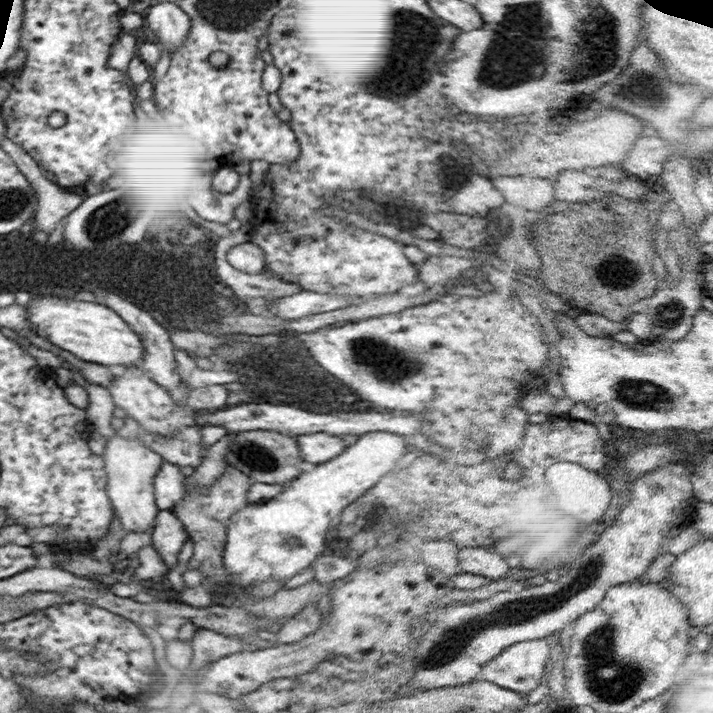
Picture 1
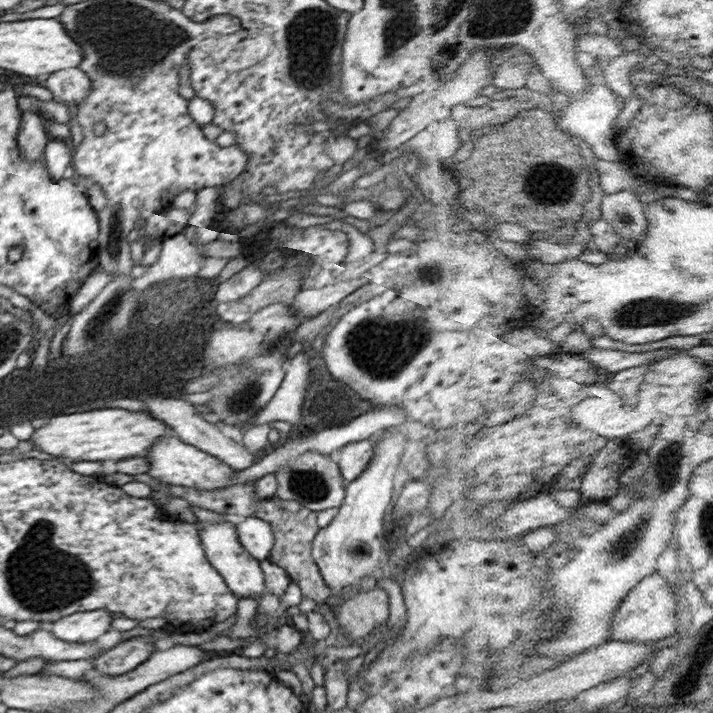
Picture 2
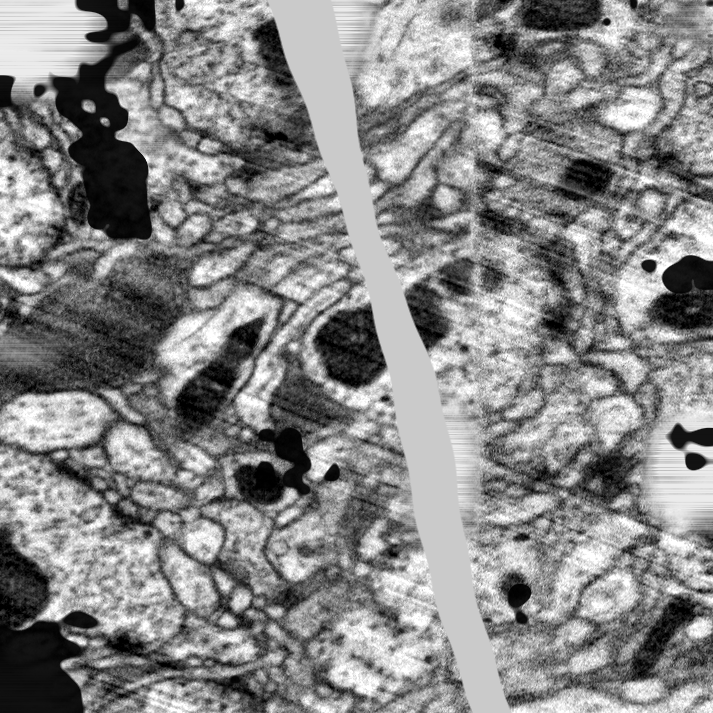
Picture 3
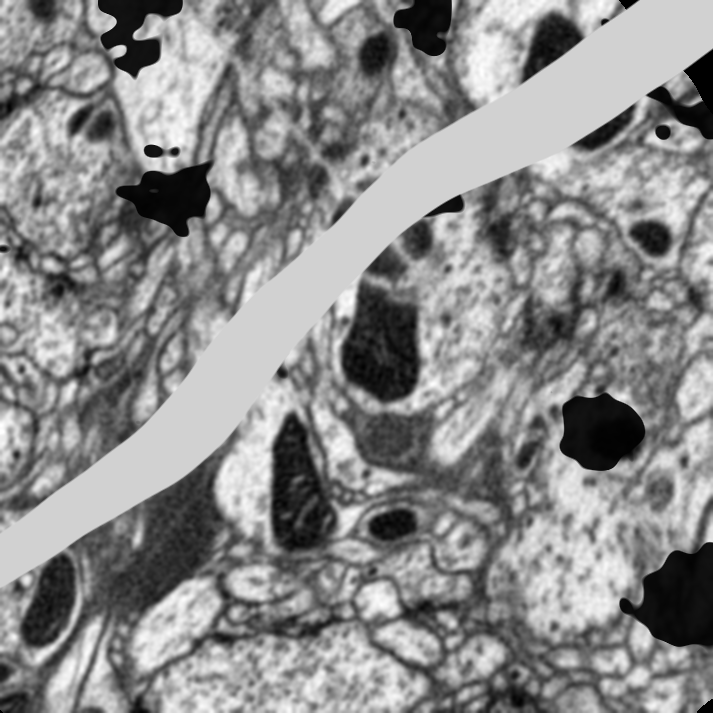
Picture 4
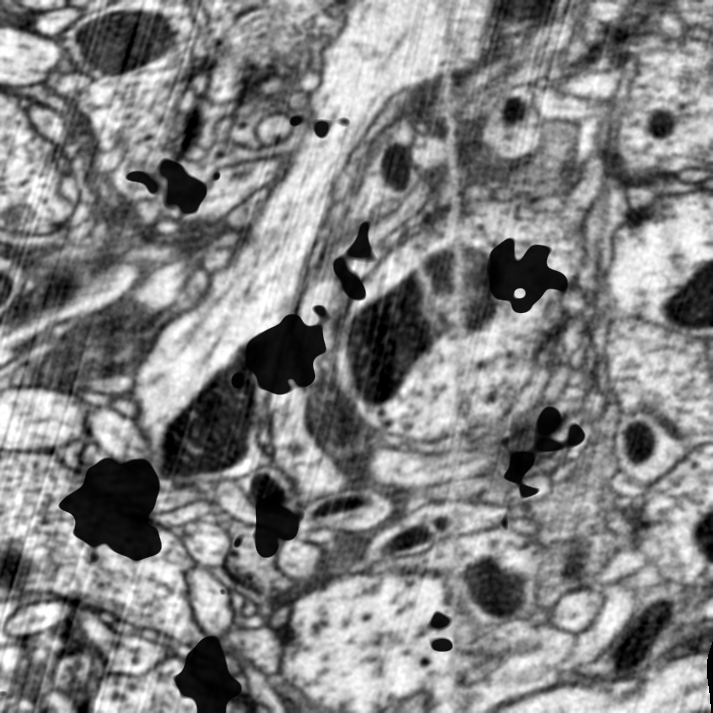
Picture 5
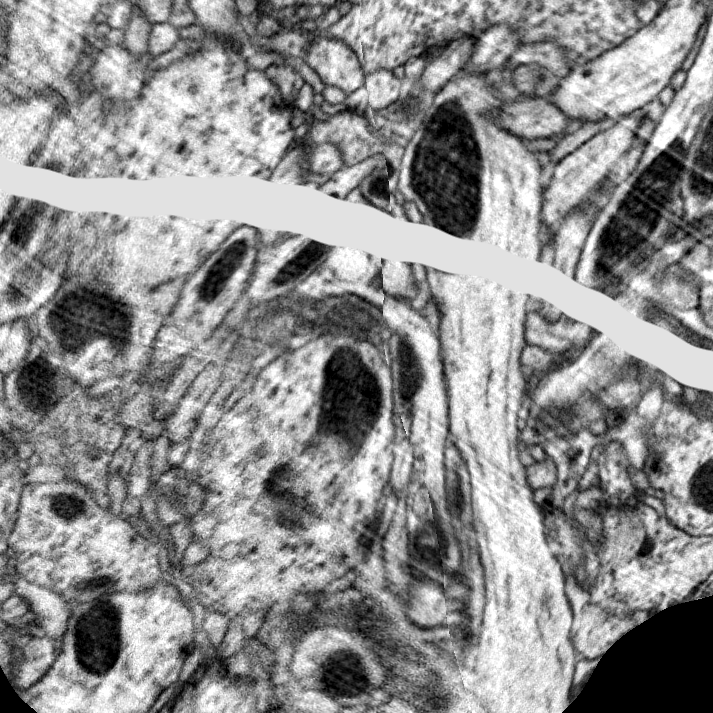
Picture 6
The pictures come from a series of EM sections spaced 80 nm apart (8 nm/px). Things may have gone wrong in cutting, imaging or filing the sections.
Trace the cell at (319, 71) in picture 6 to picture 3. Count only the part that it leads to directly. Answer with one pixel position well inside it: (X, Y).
(193, 584)

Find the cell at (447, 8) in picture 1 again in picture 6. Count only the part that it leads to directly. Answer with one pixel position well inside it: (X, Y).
(593, 631)

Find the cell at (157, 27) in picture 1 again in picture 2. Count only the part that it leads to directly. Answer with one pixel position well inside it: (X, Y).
(70, 87)

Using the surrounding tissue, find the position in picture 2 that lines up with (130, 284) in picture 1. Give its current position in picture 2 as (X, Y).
(139, 376)

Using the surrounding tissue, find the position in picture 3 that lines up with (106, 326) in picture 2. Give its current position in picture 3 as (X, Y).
(80, 304)

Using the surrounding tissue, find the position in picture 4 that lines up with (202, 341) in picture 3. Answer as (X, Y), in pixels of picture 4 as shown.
(259, 466)

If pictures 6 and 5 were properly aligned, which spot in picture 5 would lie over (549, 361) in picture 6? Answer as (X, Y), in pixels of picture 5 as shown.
(196, 232)

